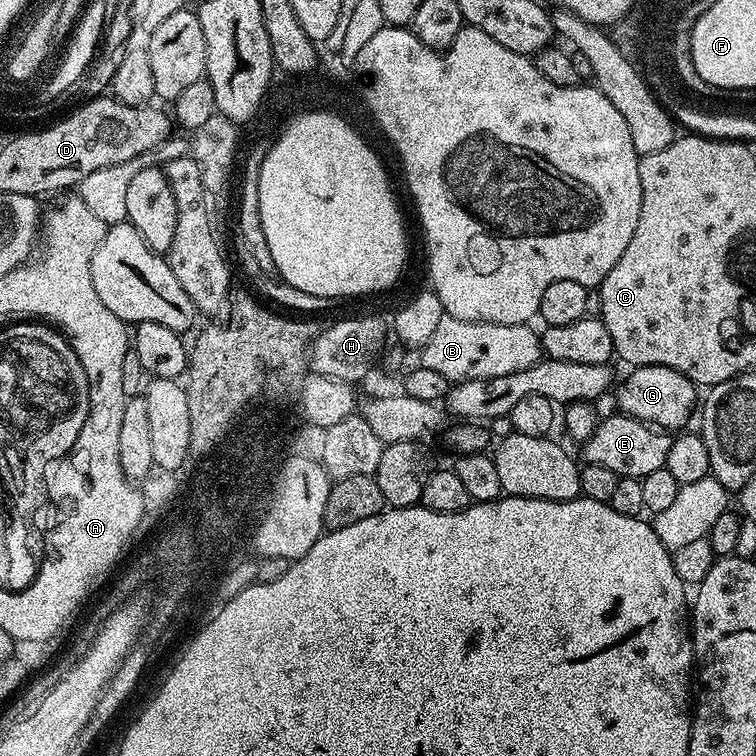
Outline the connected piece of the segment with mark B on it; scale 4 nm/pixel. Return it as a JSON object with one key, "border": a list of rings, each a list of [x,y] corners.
{"border":[[[445,313],[430,341],[420,350],[418,364],[437,371],[452,384],[518,373],[536,365],[544,356],[543,341],[531,328],[528,324],[472,323]]]}

